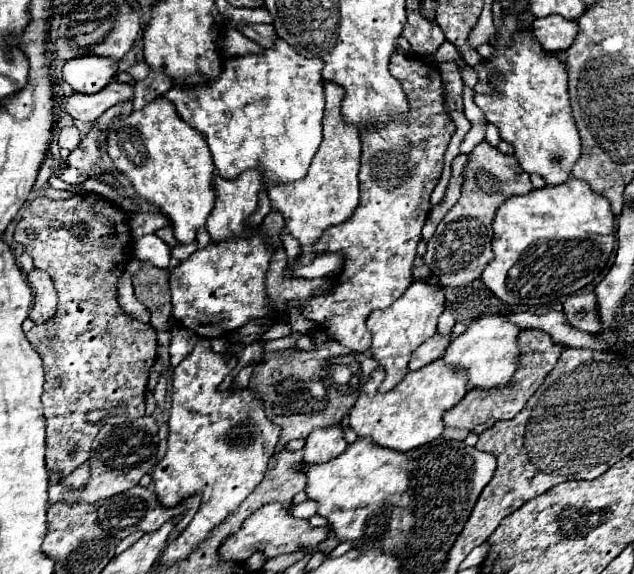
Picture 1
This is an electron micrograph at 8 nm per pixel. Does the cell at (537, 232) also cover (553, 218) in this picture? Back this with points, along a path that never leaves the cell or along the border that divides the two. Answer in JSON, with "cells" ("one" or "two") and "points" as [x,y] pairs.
{"cells":"one","points":[[538,232]]}

